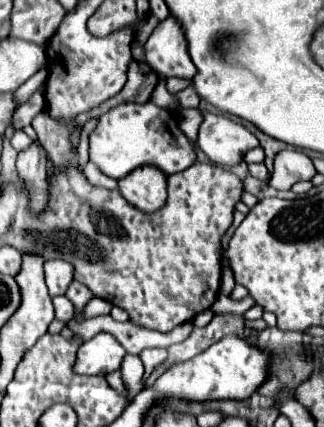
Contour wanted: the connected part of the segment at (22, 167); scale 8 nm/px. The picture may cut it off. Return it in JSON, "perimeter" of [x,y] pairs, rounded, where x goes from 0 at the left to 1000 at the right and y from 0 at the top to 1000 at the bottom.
{"perimeter":[[[102,330],[77,354],[59,358],[52,368],[52,400],[59,400],[59,419],[83,429],[83,443],[102,443],[96,452],[96,489],[102,499],[127,499],[139,489],[139,471],[145,471],[145,354],[133,349],[133,340],[120,330]]]}

